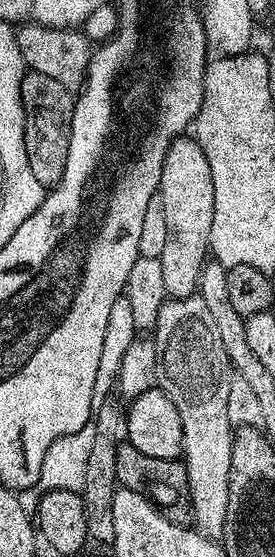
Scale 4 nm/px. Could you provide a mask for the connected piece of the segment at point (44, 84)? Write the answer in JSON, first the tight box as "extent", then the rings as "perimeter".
{"extent":[20,71,76,187],"perimeter":[[[28,71],[20,84],[20,98],[24,108],[24,142],[30,171],[34,171],[38,183],[54,187],[62,179],[66,171],[66,155],[70,155],[70,127],[76,97],[73,90],[62,87],[62,83],[50,79],[50,75]]]}

